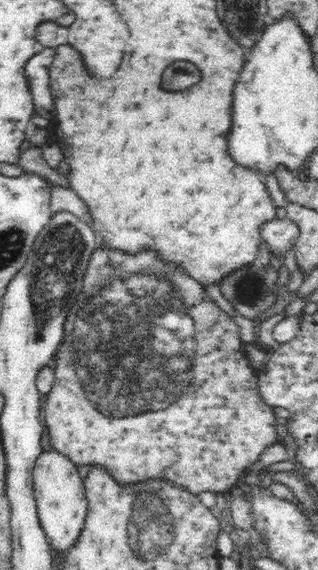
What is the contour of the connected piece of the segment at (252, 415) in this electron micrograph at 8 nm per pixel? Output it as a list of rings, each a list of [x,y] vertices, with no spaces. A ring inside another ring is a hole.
[[[99,247],[99,248],[97,248],[97,249],[96,249],[96,250],[95,250],[95,251],[94,251],[94,252],[93,252],[93,253],[92,253],[92,256],[91,256],[91,257],[90,257],[90,260],[89,260],[89,263],[88,263],[88,264],[87,264],[87,267],[86,267],[86,270],[85,270],[85,271],[84,271],[84,272],[83,272],[83,278],[82,278],[82,280],[81,280],[81,291],[80,291],[80,292],[79,292],[79,293],[78,293],[78,294],[77,294],[77,295],[76,295],[76,298],[75,298],[75,299],[74,299],[74,300],[73,300],[73,301],[72,301],[72,304],[71,304],[71,307],[70,307],[70,308],[69,308],[69,312],[68,312],[68,313],[67,313],[67,317],[66,317],[66,320],[65,320],[65,323],[64,323],[64,326],[63,326],[63,327],[64,327],[64,334],[63,334],[63,341],[62,341],[62,342],[61,342],[61,343],[60,343],[60,346],[58,346],[58,350],[57,350],[57,355],[56,355],[56,366],[54,366],[54,369],[53,369],[53,371],[54,371],[54,374],[55,374],[55,378],[54,378],[54,382],[53,382],[53,384],[52,384],[52,390],[50,390],[50,392],[48,392],[48,394],[47,394],[47,395],[46,395],[46,396],[44,396],[44,404],[43,404],[43,406],[42,406],[42,408],[41,408],[41,412],[42,412],[42,418],[43,418],[43,424],[44,424],[44,425],[45,425],[45,430],[46,430],[46,436],[47,436],[47,437],[48,437],[48,441],[49,441],[49,442],[50,442],[50,446],[51,446],[51,448],[52,448],[52,449],[54,449],[54,451],[58,451],[58,452],[60,452],[60,453],[64,453],[64,455],[66,455],[66,457],[68,457],[68,459],[70,459],[70,461],[72,461],[72,462],[73,462],[73,463],[74,463],[74,464],[75,464],[75,465],[76,465],[76,466],[78,466],[78,465],[84,465],[84,464],[90,464],[90,465],[92,465],[92,466],[94,466],[94,465],[100,465],[100,466],[102,466],[102,467],[106,467],[106,469],[108,469],[108,473],[110,473],[110,475],[112,475],[112,477],[114,477],[114,479],[116,479],[116,481],[118,481],[118,483],[120,483],[120,484],[122,484],[122,485],[127,485],[127,484],[134,484],[134,483],[137,483],[137,482],[142,482],[142,481],[143,481],[143,480],[148,480],[148,478],[168,478],[168,480],[172,480],[172,482],[174,482],[174,485],[180,485],[180,487],[184,487],[184,489],[188,489],[188,491],[190,491],[190,492],[191,492],[191,493],[192,493],[192,494],[195,494],[195,495],[198,495],[198,494],[200,494],[200,493],[201,493],[201,492],[214,492],[214,493],[218,493],[218,492],[224,492],[224,491],[225,491],[225,490],[229,490],[229,489],[232,489],[232,488],[233,488],[233,487],[234,487],[234,486],[236,486],[236,485],[238,485],[238,484],[240,484],[240,483],[241,483],[241,481],[242,481],[242,478],[243,478],[243,476],[244,476],[244,475],[245,475],[245,474],[246,474],[246,471],[247,471],[247,469],[248,469],[248,466],[250,466],[250,464],[254,464],[254,462],[256,462],[256,460],[258,460],[258,456],[260,456],[260,454],[262,454],[262,452],[264,452],[264,450],[266,450],[266,448],[268,448],[268,446],[272,446],[272,445],[274,445],[274,444],[277,444],[277,441],[276,441],[276,432],[278,432],[278,416],[276,416],[276,413],[275,413],[275,412],[274,412],[274,409],[273,409],[273,407],[271,407],[271,406],[270,406],[270,405],[269,405],[269,404],[268,404],[268,403],[266,403],[266,402],[264,402],[264,399],[262,399],[262,398],[260,398],[260,385],[258,385],[258,377],[256,377],[256,373],[257,373],[257,370],[256,370],[256,369],[254,369],[254,368],[252,368],[252,365],[250,365],[250,364],[249,364],[249,362],[250,362],[250,361],[249,361],[249,356],[248,356],[248,353],[246,353],[246,351],[244,351],[244,345],[245,345],[245,344],[246,344],[246,343],[245,343],[245,342],[244,342],[244,340],[242,340],[242,339],[240,339],[240,327],[238,327],[238,326],[237,326],[237,324],[236,324],[236,320],[234,320],[234,319],[232,319],[232,318],[230,318],[230,315],[228,315],[228,314],[226,314],[226,312],[225,312],[225,311],[222,311],[222,309],[220,309],[220,307],[219,307],[219,306],[218,306],[218,305],[217,305],[217,304],[216,304],[216,303],[215,303],[215,301],[212,301],[212,299],[210,299],[210,296],[207,296],[207,295],[206,295],[206,291],[205,291],[205,290],[204,290],[204,288],[205,288],[205,286],[204,286],[204,285],[202,285],[202,283],[198,283],[198,281],[196,281],[196,279],[194,279],[194,278],[192,278],[192,277],[190,277],[190,275],[188,275],[188,273],[186,273],[186,271],[184,271],[184,269],[182,269],[182,267],[176,267],[176,263],[173,263],[173,262],[170,262],[170,261],[164,261],[164,260],[162,260],[162,259],[160,259],[160,257],[156,257],[156,251],[154,251],[154,249],[150,249],[150,250],[149,250],[149,251],[148,251],[148,249],[146,249],[146,250],[145,250],[145,251],[140,251],[140,252],[139,252],[139,253],[136,253],[136,254],[135,254],[135,255],[130,255],[130,254],[128,254],[128,253],[124,253],[124,252],[122,252],[122,251],[118,251],[118,250],[116,250],[116,249],[112,249],[112,247]],[[184,388],[188,388],[188,398],[186,398],[186,400],[184,400],[184,402],[182,402],[182,404],[172,404],[172,400],[176,400],[176,396],[184,396]],[[148,408],[166,408],[166,410],[162,410],[162,412],[148,412]]]

